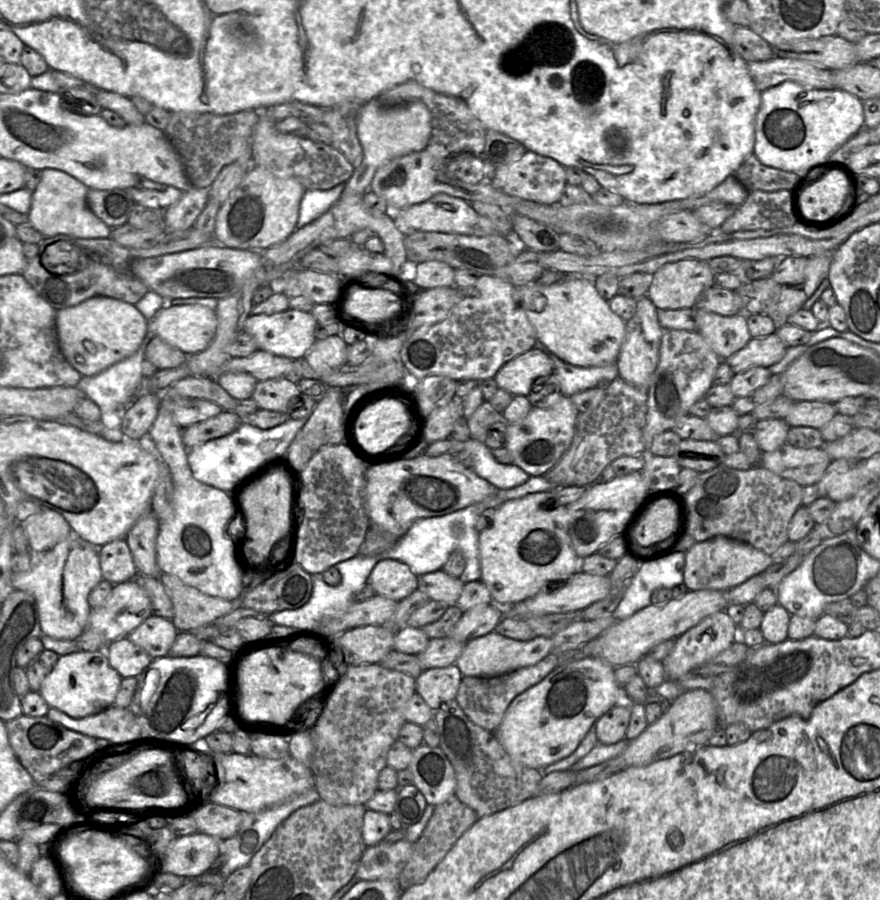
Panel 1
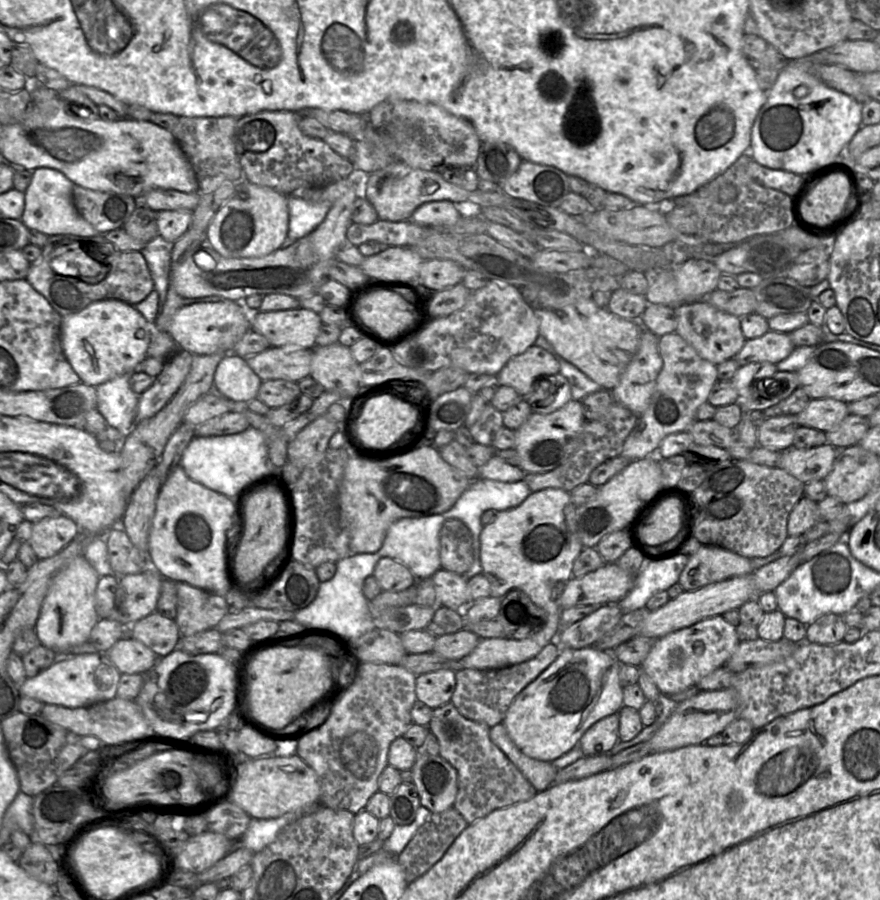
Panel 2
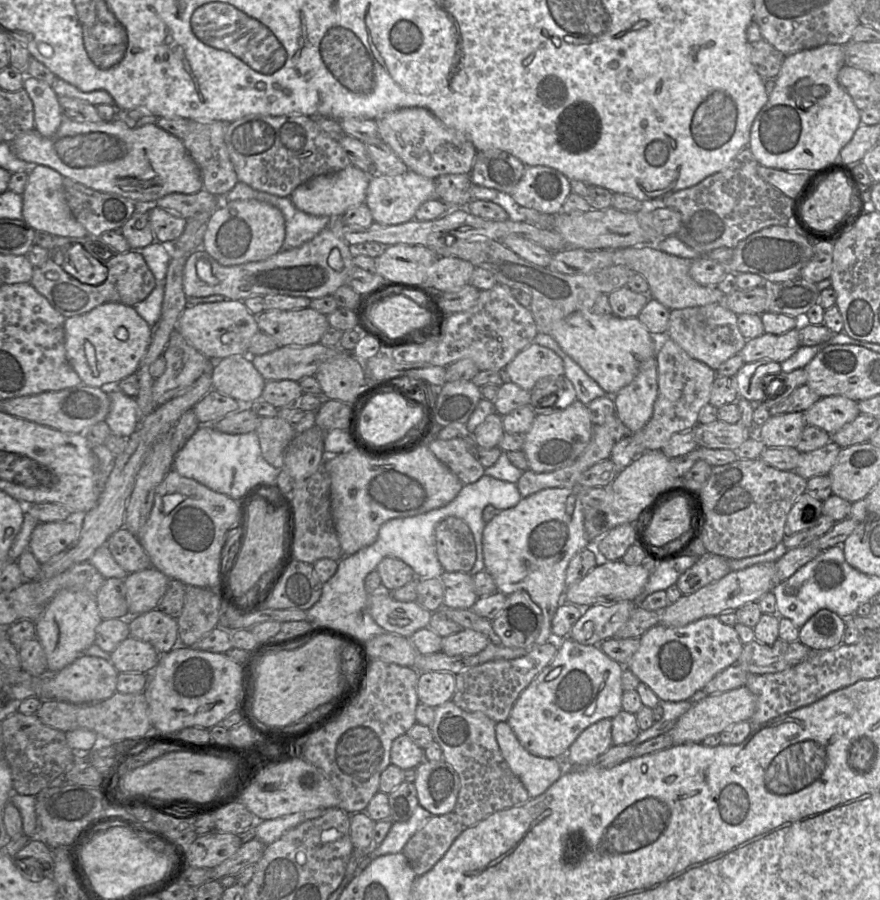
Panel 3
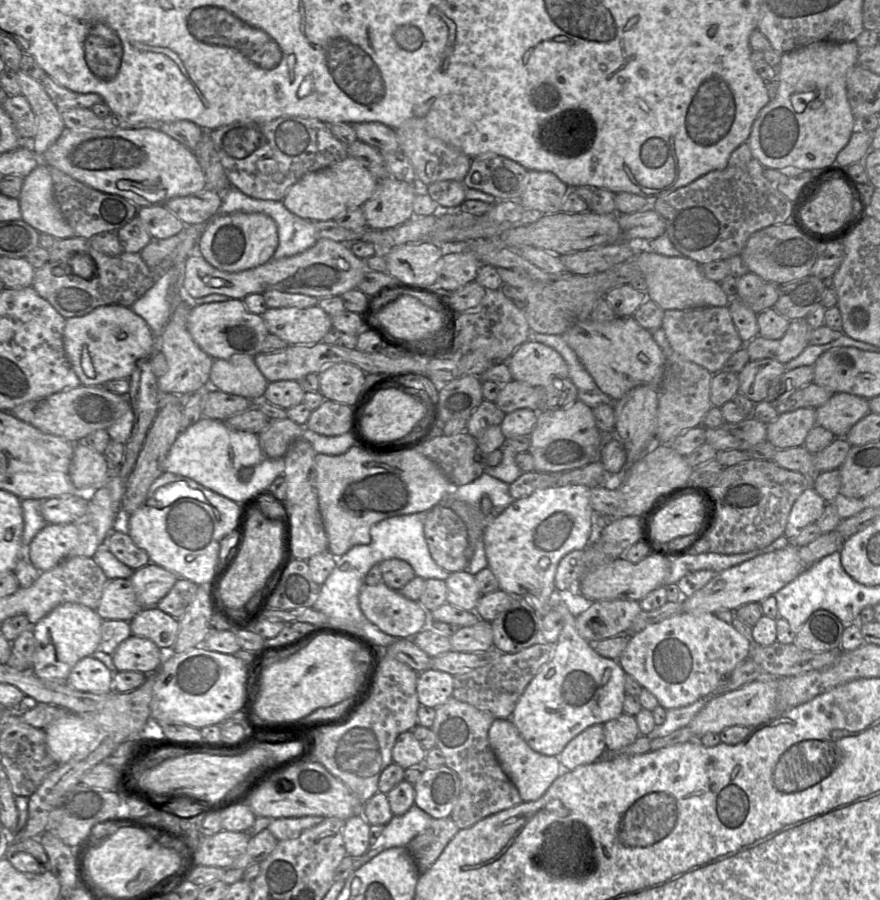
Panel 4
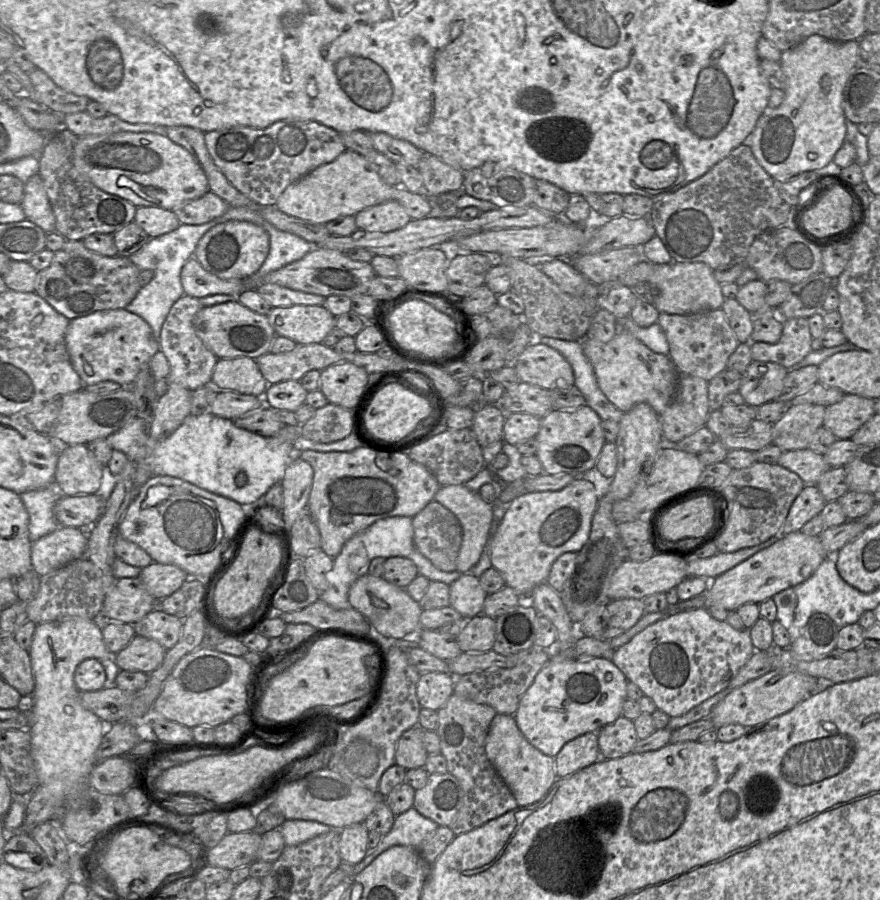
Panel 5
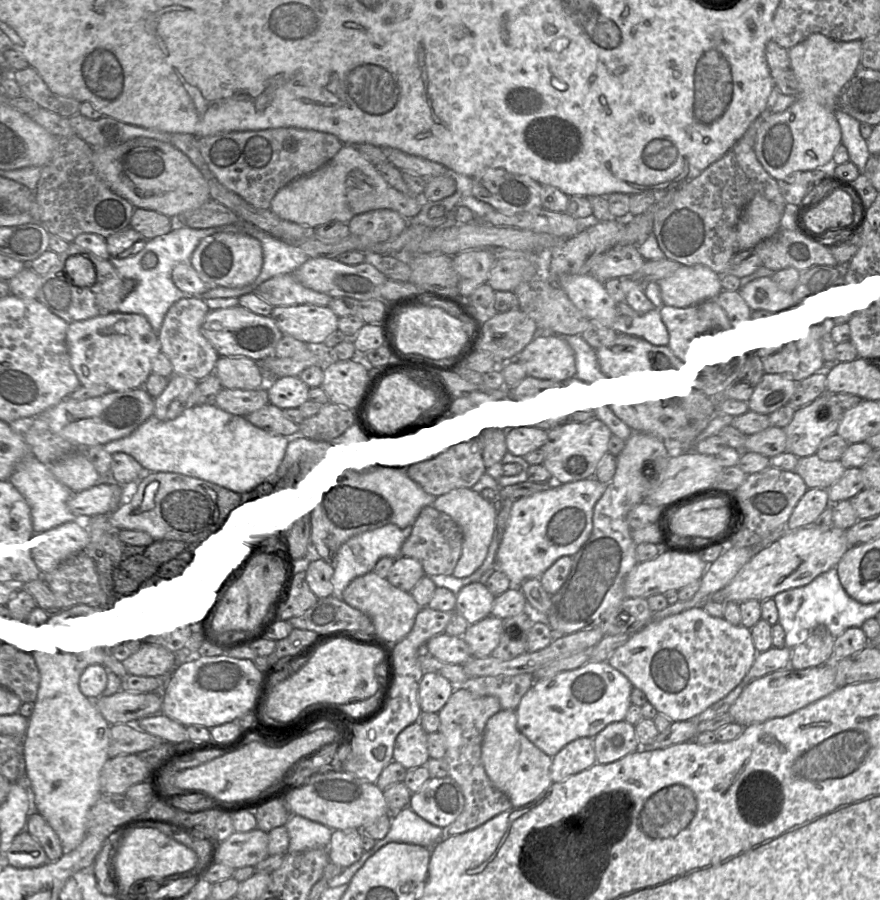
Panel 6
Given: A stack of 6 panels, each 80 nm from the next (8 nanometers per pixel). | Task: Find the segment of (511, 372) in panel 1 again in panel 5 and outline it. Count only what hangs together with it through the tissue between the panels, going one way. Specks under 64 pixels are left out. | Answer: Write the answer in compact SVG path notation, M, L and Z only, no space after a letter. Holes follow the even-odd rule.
M534 340L512 364L520 382L547 390L566 389L574 385L569 362L556 349Z

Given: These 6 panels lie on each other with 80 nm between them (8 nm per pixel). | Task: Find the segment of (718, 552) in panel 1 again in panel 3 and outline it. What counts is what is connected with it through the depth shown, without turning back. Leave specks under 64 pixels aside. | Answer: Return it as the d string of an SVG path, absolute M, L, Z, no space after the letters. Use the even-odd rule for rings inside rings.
M707 552L679 577L676 584L682 595L689 595L722 579L730 572L728 558Z

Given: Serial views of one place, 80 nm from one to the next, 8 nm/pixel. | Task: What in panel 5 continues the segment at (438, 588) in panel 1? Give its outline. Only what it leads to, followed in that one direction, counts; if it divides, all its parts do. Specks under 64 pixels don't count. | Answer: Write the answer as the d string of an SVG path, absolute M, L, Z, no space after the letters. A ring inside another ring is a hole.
M466 574L450 585L450 606L464 619L471 619L483 613L487 595L479 578Z

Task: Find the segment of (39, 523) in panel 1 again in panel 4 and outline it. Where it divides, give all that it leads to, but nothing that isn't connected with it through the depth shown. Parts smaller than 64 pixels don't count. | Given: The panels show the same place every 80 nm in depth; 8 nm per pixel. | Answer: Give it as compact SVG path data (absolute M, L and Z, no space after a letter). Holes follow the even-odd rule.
M47 523L26 548L26 557L40 572L48 571L70 557L78 538L76 523Z

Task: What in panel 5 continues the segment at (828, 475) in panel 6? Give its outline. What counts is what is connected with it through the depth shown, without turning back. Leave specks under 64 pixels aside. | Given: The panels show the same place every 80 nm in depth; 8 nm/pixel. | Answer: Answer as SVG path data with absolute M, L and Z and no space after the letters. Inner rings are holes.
M808 448L783 451L777 464L797 474L805 485L816 485L820 477L831 468L823 456Z

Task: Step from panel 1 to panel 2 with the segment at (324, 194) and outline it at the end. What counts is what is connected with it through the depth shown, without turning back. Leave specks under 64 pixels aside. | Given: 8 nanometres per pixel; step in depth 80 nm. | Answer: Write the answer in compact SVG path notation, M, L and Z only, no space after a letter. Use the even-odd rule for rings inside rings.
M298 195L286 196L289 209L289 229L286 245L291 245L315 230L326 218L332 205L311 203Z

